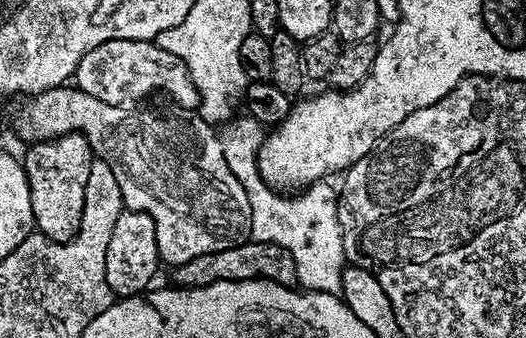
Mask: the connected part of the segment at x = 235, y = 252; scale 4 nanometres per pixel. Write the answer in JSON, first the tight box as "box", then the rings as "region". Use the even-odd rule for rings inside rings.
{"box":[172,238,298,288],"region":[[[250,238],[244,244],[231,246],[231,250],[219,250],[215,254],[199,254],[191,262],[178,264],[172,269],[172,283],[186,288],[198,288],[217,280],[274,280],[276,284],[293,286],[298,283],[297,257],[286,245],[268,239]]]}

